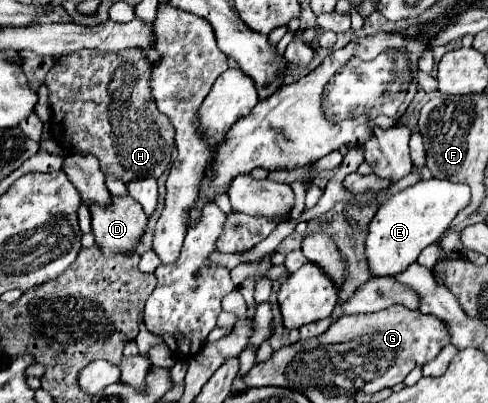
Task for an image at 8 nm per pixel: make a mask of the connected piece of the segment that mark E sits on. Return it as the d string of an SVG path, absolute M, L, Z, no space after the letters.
M431 179L431 181L419 181L417 185L399 191L395 195L391 195L375 213L375 217L369 223L369 233L365 239L365 261L367 261L367 269L371 277L395 277L401 271L405 271L411 263L417 261L419 253L431 245L437 243L441 239L441 235L445 233L445 229L449 227L449 223L455 219L455 215L469 205L471 199L471 189L465 183L451 183L447 179Z

